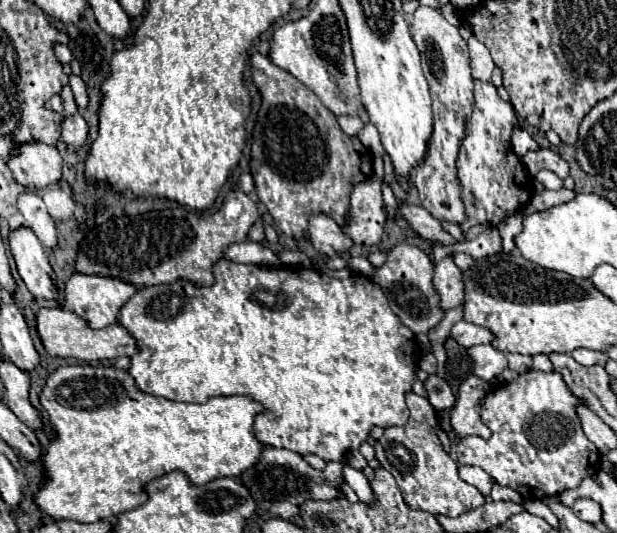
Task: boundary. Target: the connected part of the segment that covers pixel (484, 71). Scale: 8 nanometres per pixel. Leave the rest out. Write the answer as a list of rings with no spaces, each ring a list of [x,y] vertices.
[[[474,36],[468,40],[468,48],[470,48],[470,68],[472,68],[472,78],[488,82],[494,70],[494,62],[492,56],[488,52],[488,48],[478,42]]]

